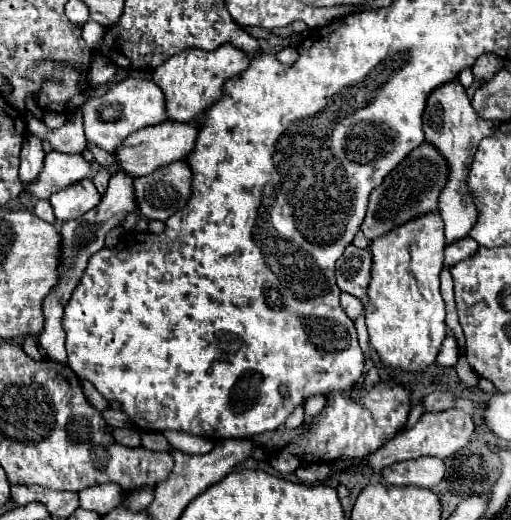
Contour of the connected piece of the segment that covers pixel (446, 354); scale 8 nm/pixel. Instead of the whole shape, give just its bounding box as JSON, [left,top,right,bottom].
[438,343,458,367]

